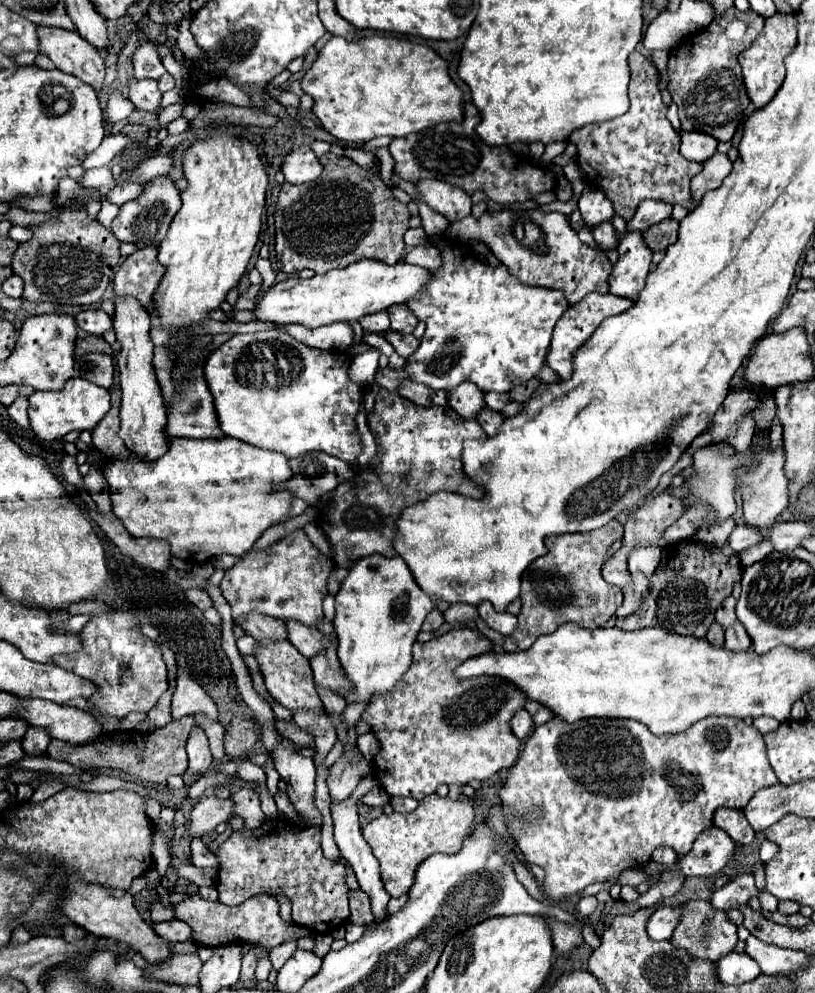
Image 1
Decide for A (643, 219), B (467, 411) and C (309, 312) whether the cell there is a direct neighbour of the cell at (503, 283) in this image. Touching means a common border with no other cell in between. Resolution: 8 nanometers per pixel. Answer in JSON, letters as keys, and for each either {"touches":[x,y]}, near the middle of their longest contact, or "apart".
{"A":"apart","B":{"touches":[466,381]},"C":{"touches":[421,288]}}

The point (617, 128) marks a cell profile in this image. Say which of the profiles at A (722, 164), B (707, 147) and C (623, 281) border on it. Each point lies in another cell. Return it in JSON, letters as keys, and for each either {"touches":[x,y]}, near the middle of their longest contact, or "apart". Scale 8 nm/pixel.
{"A":{"touches":[690,183]},"B":{"touches":[684,156]},"C":{"touches":[621,216]}}

